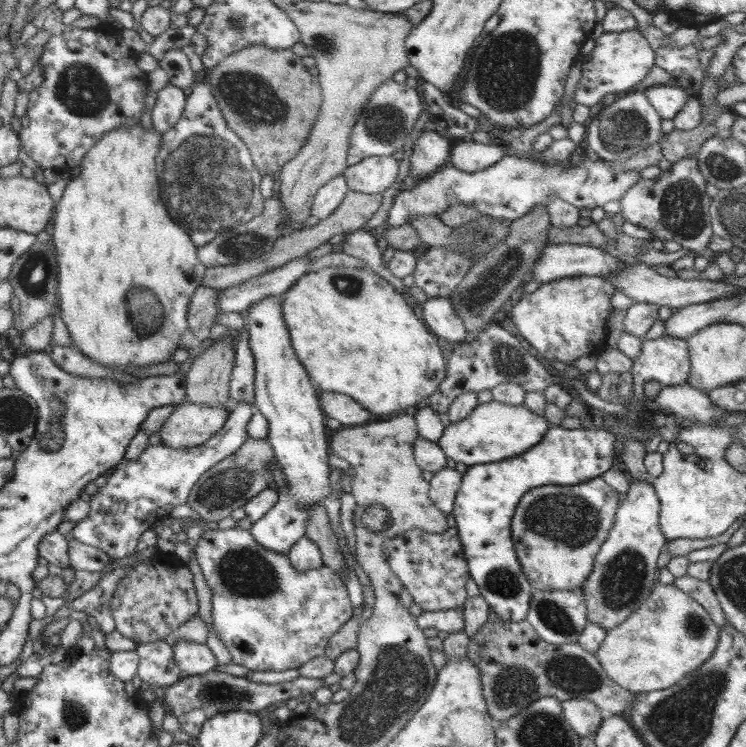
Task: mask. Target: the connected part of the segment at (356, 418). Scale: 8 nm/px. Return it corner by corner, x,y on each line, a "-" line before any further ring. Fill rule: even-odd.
321,391
318,398
325,416
338,420
343,426
362,425
370,420
371,413
346,394

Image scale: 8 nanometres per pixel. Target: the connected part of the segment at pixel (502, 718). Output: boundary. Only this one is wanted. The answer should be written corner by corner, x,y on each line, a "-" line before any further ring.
498,617
493,622
484,622
484,626
469,638
466,656
480,674
482,696
486,700
488,714
492,716
494,724
508,721
508,718
518,714
520,709
530,706
530,702
546,696
553,696
560,700
581,697
596,704
605,715
620,715
626,708
632,707
632,701
634,701
634,693
610,679
595,654
590,654
583,649
576,656
561,655
558,652
558,646
540,638
534,627
526,620
512,622

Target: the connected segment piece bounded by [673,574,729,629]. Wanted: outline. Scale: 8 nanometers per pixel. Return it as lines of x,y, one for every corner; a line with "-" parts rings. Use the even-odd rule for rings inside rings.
686,574
676,578
673,585
689,594
696,602
699,602
720,629
729,624
726,613
722,610
719,600
716,598
716,594
714,594
714,590
712,590
712,586
708,581
698,580

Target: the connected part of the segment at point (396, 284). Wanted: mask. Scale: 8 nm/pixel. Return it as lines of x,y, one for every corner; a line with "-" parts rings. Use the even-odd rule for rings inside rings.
365,229
348,232
345,236
345,242
340,244
341,252
344,252
358,261
362,260
366,266
374,270
383,280
386,280
396,291
403,293
408,291
404,286
403,280
396,278
385,264
383,253
377,246
378,234
370,233

